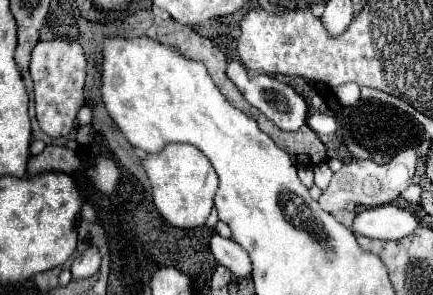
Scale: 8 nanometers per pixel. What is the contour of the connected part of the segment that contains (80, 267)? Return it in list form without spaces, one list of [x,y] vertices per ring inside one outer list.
[[[89,247],[87,251],[79,253],[71,265],[71,273],[73,273],[73,279],[85,279],[93,273],[97,273],[101,267],[101,253],[99,249],[95,247]]]

